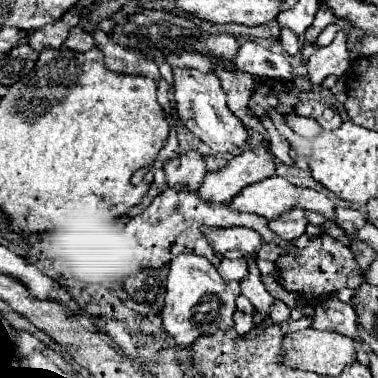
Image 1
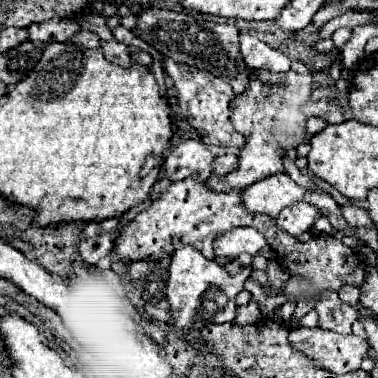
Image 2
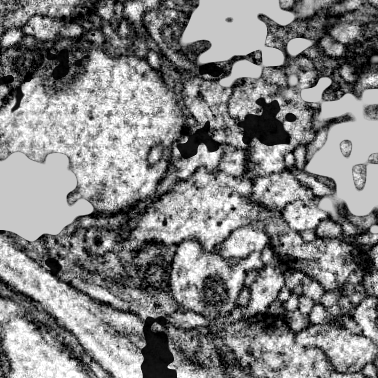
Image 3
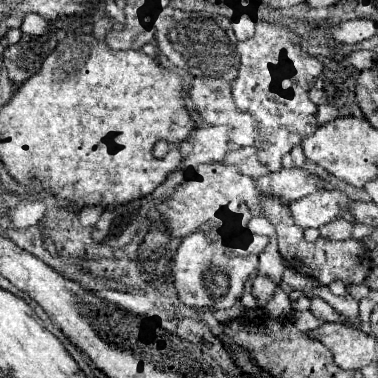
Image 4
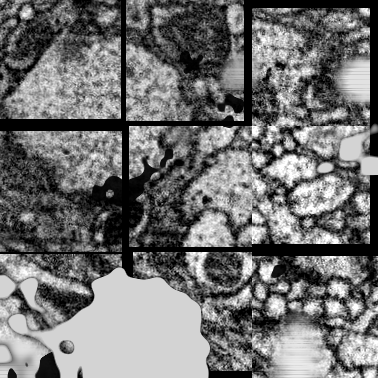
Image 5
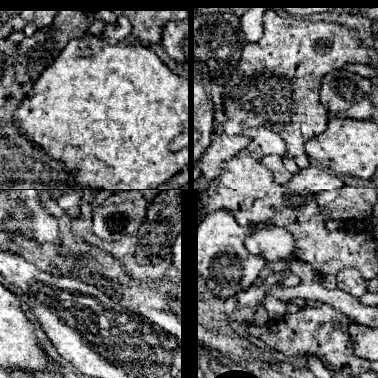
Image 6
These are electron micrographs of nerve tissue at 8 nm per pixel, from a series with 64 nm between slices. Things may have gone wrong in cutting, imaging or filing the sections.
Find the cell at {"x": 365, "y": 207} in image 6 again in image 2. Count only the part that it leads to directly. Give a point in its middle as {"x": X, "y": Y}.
{"x": 299, "y": 218}

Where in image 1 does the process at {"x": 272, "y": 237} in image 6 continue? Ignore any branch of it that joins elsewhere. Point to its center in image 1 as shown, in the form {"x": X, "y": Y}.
{"x": 222, "y": 239}

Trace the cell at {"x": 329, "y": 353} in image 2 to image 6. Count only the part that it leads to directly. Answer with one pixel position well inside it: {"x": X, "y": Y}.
{"x": 377, "y": 345}

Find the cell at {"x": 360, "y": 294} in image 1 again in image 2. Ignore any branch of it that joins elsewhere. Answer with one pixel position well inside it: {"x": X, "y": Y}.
{"x": 373, "y": 293}

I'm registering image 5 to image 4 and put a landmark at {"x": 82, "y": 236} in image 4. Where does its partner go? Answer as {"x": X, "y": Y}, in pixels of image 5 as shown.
{"x": 77, "y": 241}

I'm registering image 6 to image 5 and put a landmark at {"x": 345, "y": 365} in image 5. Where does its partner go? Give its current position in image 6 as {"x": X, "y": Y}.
{"x": 354, "y": 362}

